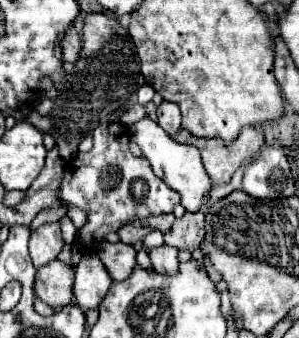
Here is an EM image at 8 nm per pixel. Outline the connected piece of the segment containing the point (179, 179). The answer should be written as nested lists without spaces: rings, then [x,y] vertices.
[[[149,116],[141,118],[135,126],[133,126],[133,142],[141,148],[143,156],[149,160],[149,164],[153,166],[153,172],[167,184],[171,186],[173,190],[177,190],[181,194],[181,204],[185,206],[185,210],[189,212],[195,212],[199,210],[201,206],[201,200],[203,196],[209,192],[211,188],[211,178],[209,174],[205,172],[205,166],[201,162],[201,156],[199,156],[199,150],[195,146],[189,146],[189,144],[179,144],[175,142],[171,136],[165,134],[165,130],[155,122],[151,120]]]

